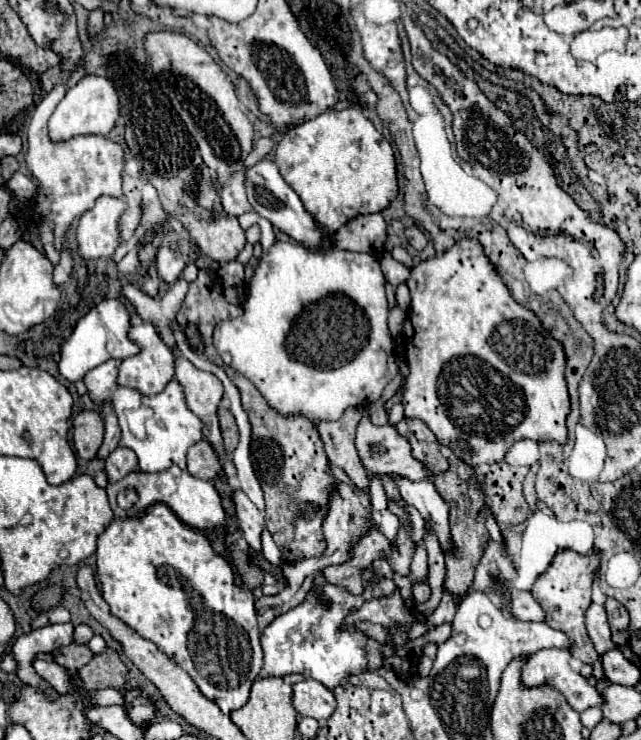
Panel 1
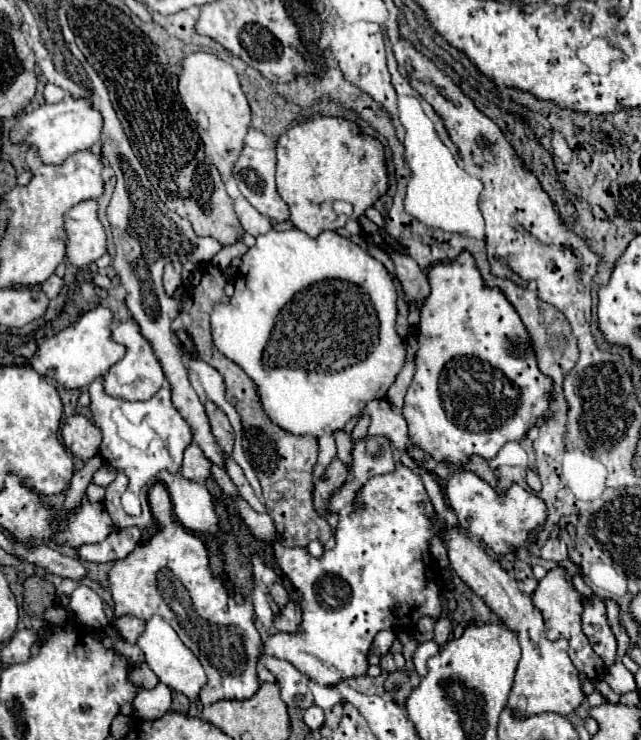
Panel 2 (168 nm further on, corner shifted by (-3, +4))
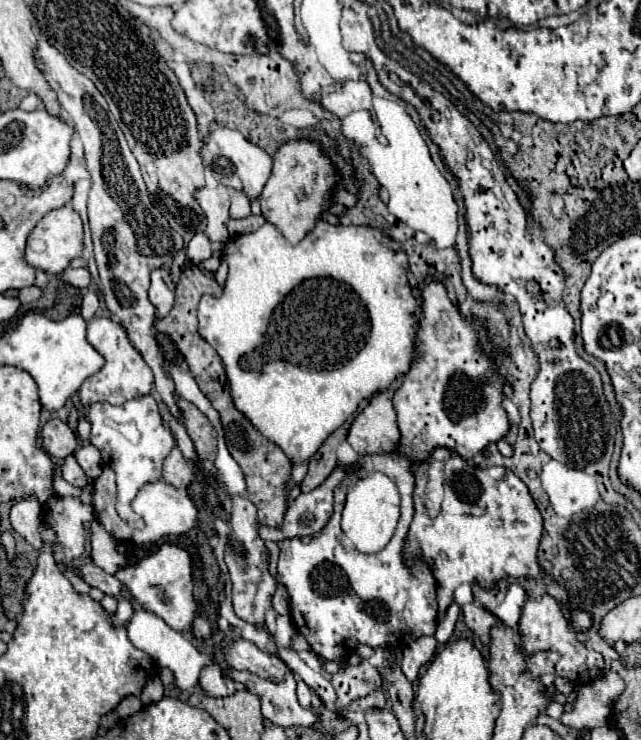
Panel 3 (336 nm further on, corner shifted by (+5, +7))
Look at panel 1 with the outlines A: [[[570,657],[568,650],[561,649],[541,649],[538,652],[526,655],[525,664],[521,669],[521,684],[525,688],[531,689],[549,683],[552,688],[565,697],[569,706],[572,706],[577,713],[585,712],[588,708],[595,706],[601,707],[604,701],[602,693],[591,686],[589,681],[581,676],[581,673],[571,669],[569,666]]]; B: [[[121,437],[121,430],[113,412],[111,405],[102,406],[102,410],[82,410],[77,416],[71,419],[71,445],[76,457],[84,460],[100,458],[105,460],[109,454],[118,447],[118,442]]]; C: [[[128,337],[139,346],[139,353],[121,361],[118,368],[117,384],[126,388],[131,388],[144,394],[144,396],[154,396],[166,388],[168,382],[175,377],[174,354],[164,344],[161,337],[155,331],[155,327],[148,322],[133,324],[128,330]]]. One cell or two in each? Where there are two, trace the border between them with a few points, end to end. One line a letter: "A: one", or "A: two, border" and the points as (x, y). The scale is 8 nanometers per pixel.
A: one
B: two, border (100, 411), (104, 424), (104, 434), (94, 457)
C: one

